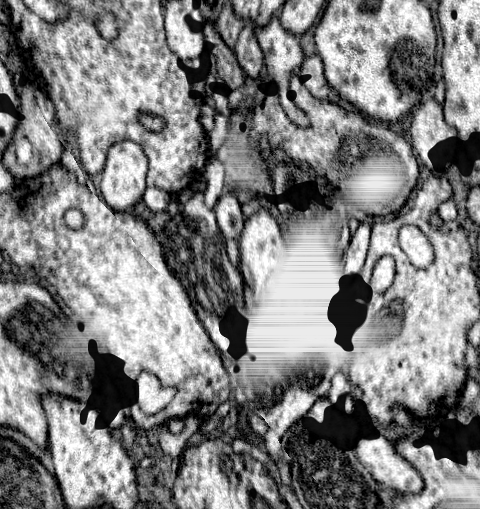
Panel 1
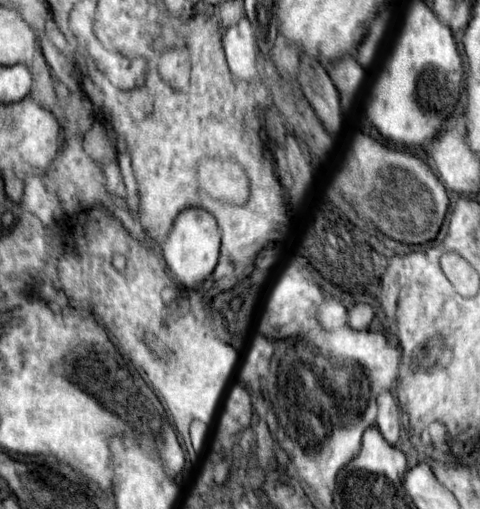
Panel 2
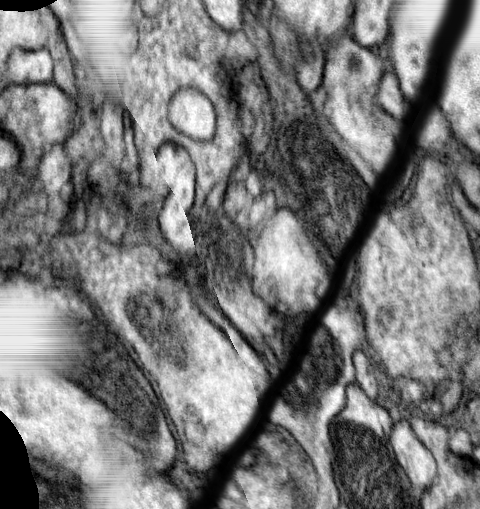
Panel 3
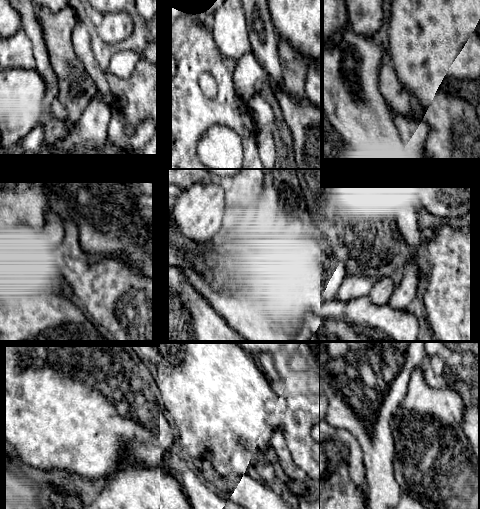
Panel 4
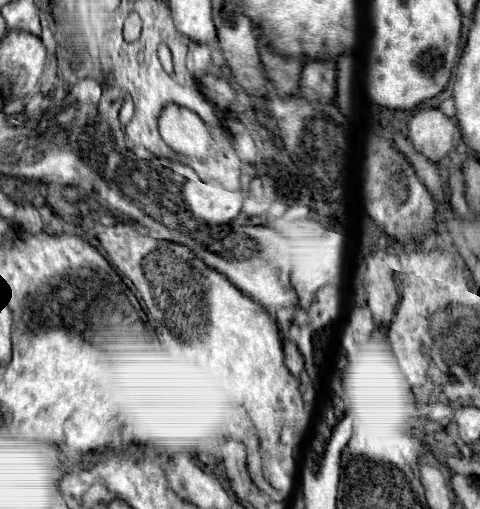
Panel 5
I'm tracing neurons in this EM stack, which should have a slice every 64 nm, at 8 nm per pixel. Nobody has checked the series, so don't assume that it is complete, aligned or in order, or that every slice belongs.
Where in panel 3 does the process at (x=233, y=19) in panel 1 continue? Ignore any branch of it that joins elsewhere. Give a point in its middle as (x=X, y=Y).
(x=286, y=50)

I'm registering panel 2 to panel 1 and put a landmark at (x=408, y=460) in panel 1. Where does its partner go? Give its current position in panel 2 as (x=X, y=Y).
(x=446, y=494)

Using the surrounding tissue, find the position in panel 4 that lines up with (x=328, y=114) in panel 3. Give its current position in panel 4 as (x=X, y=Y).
(x=333, y=113)

